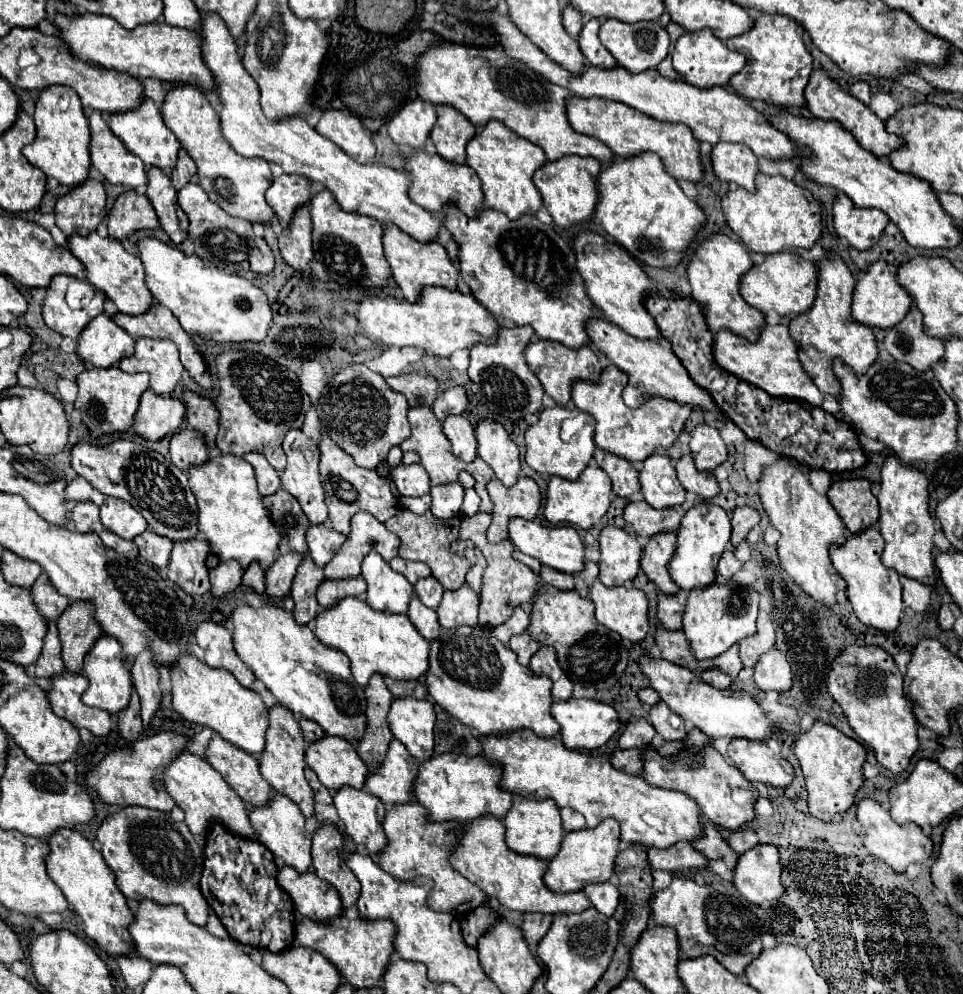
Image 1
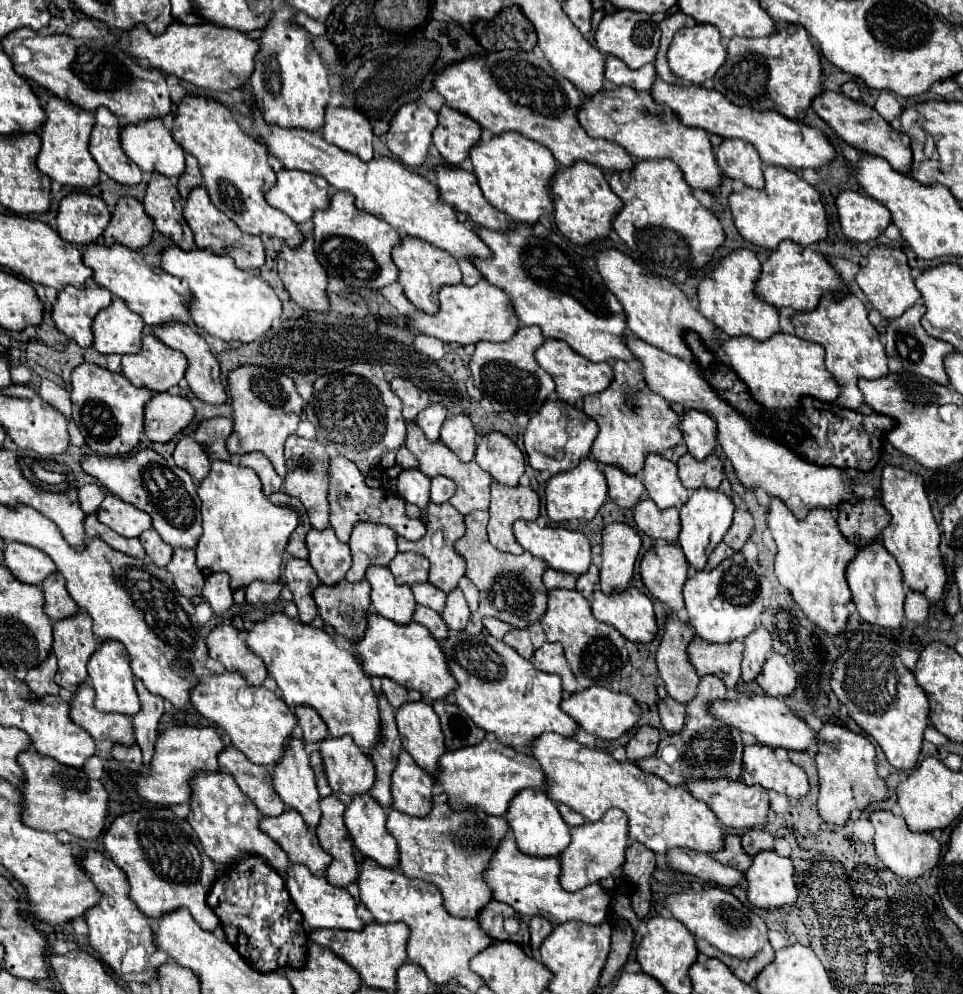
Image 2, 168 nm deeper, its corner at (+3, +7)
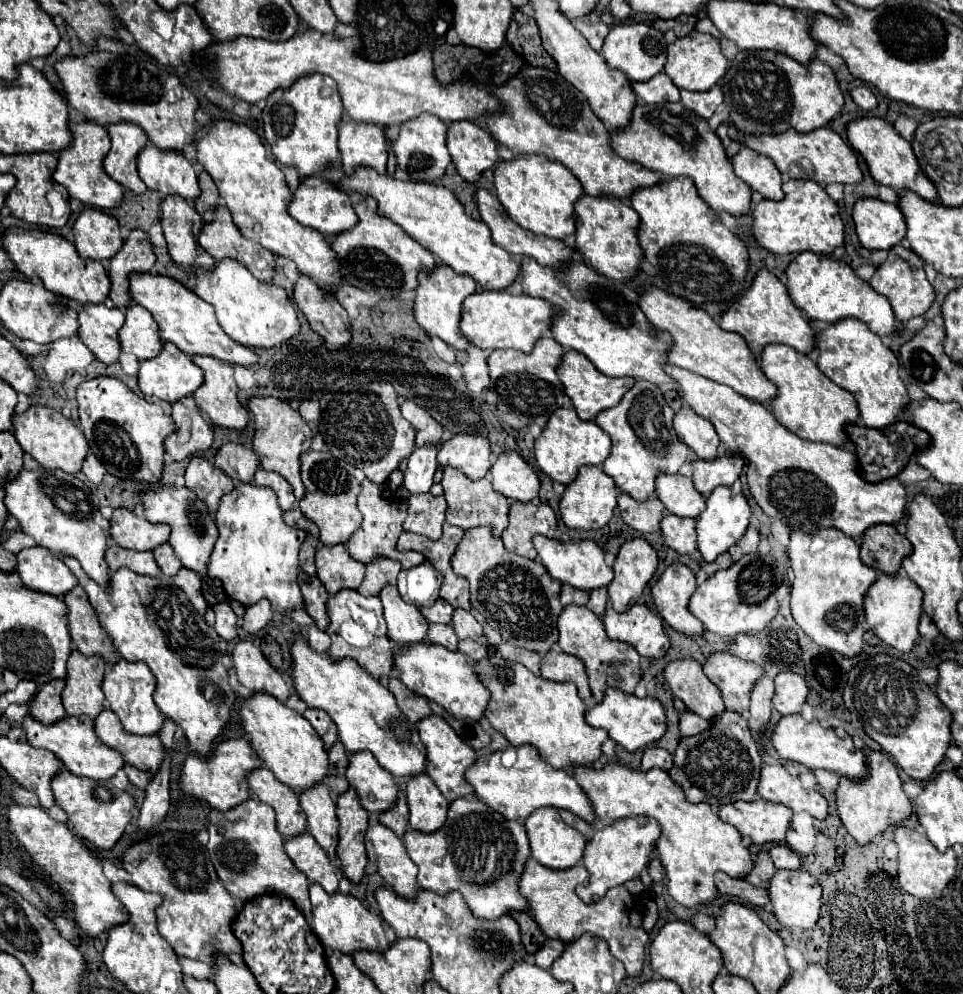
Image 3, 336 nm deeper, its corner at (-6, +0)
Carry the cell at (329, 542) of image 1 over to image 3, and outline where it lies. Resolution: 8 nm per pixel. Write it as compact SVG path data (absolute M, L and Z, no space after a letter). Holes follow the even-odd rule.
M320 545L316 549L318 579L330 595L340 589L358 589L364 579L364 563L346 553L346 545Z

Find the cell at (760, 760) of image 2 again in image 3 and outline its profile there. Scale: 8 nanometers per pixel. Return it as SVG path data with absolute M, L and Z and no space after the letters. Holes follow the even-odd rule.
M762 765L758 793L766 801L782 803L792 811L806 811L816 819L824 819L828 813L826 799L816 789L804 789L800 779L790 775L784 765Z

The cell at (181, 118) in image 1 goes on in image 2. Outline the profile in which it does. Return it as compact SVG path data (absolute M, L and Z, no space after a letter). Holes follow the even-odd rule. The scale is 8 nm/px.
M185 96L175 110L173 140L177 140L185 152L199 160L211 202L243 232L281 238L285 244L289 244L289 248L301 246L305 236L301 234L299 226L287 214L265 202L265 192L275 182L275 172L267 162L269 150L241 130L227 106L207 98Z

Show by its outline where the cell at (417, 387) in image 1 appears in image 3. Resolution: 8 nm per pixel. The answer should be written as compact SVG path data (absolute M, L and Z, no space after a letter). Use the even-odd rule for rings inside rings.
M406 399L402 403L402 417L408 419L416 429L416 445L426 443L440 443L442 441L442 425L420 405L416 405L412 399Z

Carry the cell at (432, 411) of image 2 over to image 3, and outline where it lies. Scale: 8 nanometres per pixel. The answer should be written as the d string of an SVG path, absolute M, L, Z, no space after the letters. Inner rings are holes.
M428 443L424 447L418 447L408 457L408 469L404 473L404 487L410 493L426 493L432 487L432 477L438 467L438 447L436 443Z

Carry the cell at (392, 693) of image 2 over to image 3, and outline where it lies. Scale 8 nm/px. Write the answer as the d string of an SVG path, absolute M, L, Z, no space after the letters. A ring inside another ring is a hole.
M392 677L390 683L388 683L388 689L394 693L394 697L396 697L396 701L398 701L398 707L402 709L402 713L404 713L412 723L416 723L416 721L420 721L422 717L428 717L428 715L432 713L432 709L430 709L430 705L428 705L428 699L418 697L418 695L414 695L414 693L406 691L406 687L402 685L400 679Z

